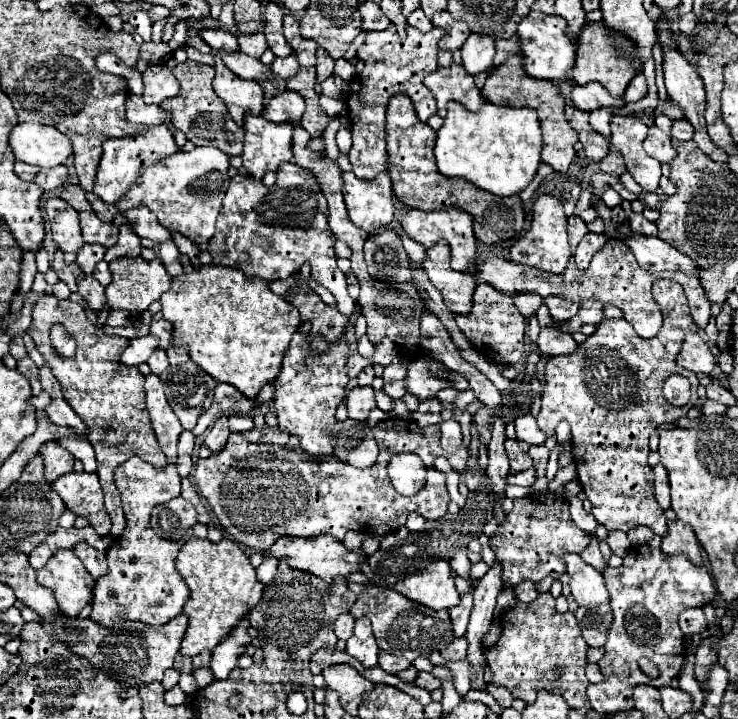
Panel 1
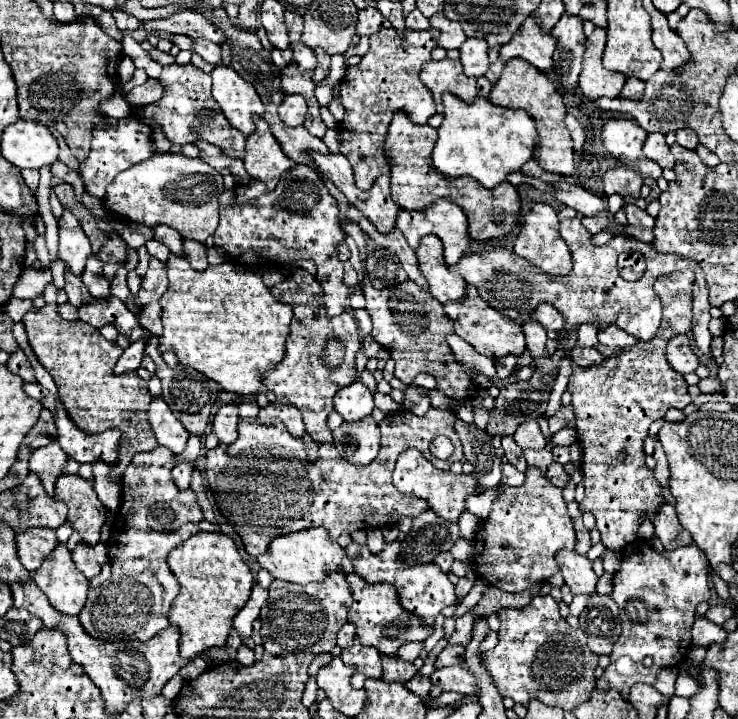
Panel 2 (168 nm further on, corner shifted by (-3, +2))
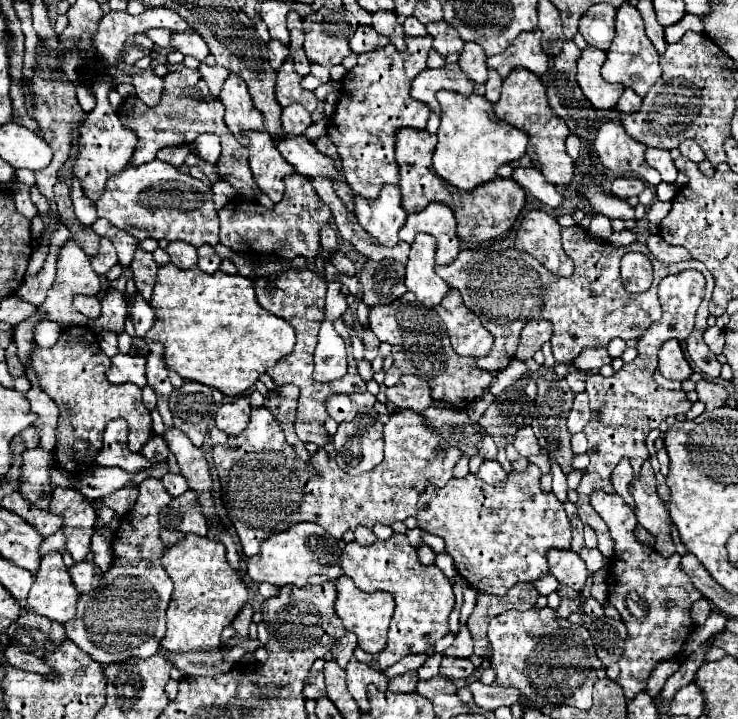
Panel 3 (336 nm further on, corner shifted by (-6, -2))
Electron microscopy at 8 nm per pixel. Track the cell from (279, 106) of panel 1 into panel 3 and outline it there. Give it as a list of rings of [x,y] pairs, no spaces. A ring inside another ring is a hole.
[[[293,103],[291,107],[283,109],[283,129],[293,135],[303,135],[305,129],[311,125],[311,115],[299,107],[299,103]]]

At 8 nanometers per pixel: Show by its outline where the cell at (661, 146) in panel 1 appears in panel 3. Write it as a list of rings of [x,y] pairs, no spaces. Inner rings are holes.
[[[649,147],[649,149],[645,151],[645,161],[661,173],[663,181],[675,183],[675,179],[677,179],[677,167],[675,167],[675,163],[673,163],[673,159],[671,159],[669,151]]]

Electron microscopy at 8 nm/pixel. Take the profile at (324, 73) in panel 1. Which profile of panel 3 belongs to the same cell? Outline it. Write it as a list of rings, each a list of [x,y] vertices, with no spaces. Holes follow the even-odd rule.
[[[311,63],[311,73],[307,77],[303,77],[301,85],[309,91],[315,91],[319,85],[323,85],[327,81],[329,81],[329,69],[319,63]]]

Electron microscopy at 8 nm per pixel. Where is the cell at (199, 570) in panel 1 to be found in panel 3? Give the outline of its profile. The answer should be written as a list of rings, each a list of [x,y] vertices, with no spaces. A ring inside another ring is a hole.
[[[185,535],[177,545],[169,547],[161,563],[175,583],[171,603],[167,609],[167,633],[161,647],[167,651],[219,651],[221,633],[249,599],[249,589],[241,573],[231,569],[225,557],[225,545],[201,535]]]

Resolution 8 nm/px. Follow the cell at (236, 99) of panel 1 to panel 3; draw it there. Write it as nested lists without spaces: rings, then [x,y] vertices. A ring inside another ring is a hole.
[[[239,75],[227,77],[219,93],[219,101],[225,105],[225,123],[235,137],[241,139],[245,129],[263,129],[263,115],[257,111],[257,107],[253,107],[247,85],[243,79],[239,79]]]

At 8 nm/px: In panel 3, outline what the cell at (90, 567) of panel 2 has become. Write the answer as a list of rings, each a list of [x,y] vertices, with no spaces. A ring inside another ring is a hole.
[[[87,561],[75,563],[73,567],[69,567],[69,575],[79,593],[93,591],[95,587],[99,587],[99,583],[103,579],[103,571],[95,563],[87,563]]]

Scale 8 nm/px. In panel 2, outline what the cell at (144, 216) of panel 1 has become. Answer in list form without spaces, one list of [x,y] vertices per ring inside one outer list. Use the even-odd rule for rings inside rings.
[[[158,225],[158,227],[154,229],[154,239],[160,241],[160,243],[164,243],[174,255],[180,255],[180,257],[184,255],[184,249],[182,249],[184,239],[182,239],[182,235],[180,235],[176,229],[166,227],[166,225]]]

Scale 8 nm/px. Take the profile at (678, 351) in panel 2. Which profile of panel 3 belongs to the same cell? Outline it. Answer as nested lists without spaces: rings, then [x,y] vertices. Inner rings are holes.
[[[669,339],[663,343],[659,373],[665,379],[677,379],[677,381],[685,381],[693,373],[677,339]]]

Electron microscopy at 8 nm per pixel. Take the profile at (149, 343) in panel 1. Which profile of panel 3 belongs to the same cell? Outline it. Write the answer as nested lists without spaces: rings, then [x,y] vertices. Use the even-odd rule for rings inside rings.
[[[117,353],[111,359],[111,367],[107,371],[107,379],[111,383],[135,383],[139,387],[145,387],[145,357],[141,355],[123,355]]]

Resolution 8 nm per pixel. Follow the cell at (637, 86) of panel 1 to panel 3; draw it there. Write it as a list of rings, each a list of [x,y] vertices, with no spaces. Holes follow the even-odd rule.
[[[625,89],[623,91],[623,95],[619,97],[619,101],[617,101],[617,109],[619,111],[623,111],[623,113],[633,113],[633,111],[639,111],[641,109],[641,105],[643,105],[643,99],[633,91],[633,89]]]

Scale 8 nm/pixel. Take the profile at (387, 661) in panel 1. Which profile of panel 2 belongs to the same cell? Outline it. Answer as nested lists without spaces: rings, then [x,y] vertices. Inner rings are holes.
[[[382,655],[382,669],[384,669],[382,679],[386,683],[406,683],[416,675],[416,667],[412,663],[388,655]]]

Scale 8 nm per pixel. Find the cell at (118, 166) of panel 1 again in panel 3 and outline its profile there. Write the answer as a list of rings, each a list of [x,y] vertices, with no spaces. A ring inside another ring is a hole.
[[[97,81],[93,83],[91,91],[95,93],[97,97],[97,105],[95,109],[89,113],[89,117],[81,123],[79,131],[81,131],[81,139],[79,139],[79,155],[73,163],[73,175],[81,181],[83,185],[83,191],[89,199],[97,201],[103,191],[105,191],[105,185],[109,181],[111,175],[131,167],[131,157],[133,157],[133,151],[137,147],[137,135],[135,131],[127,129],[121,125],[119,121],[119,115],[115,113],[115,109],[111,107],[109,103],[109,93],[111,93],[113,85],[109,81]]]

